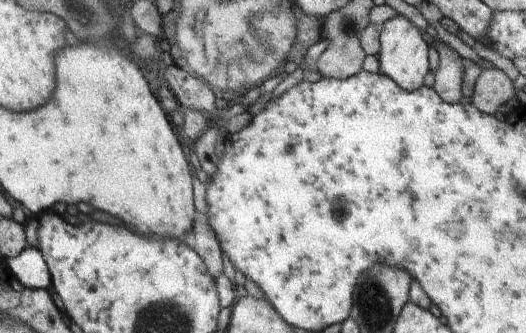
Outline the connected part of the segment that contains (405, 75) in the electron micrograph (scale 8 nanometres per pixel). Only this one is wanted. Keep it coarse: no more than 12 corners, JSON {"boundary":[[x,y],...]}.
{"boundary":[[405,17],[382,23],[380,72],[402,90],[422,86],[428,45]]}

